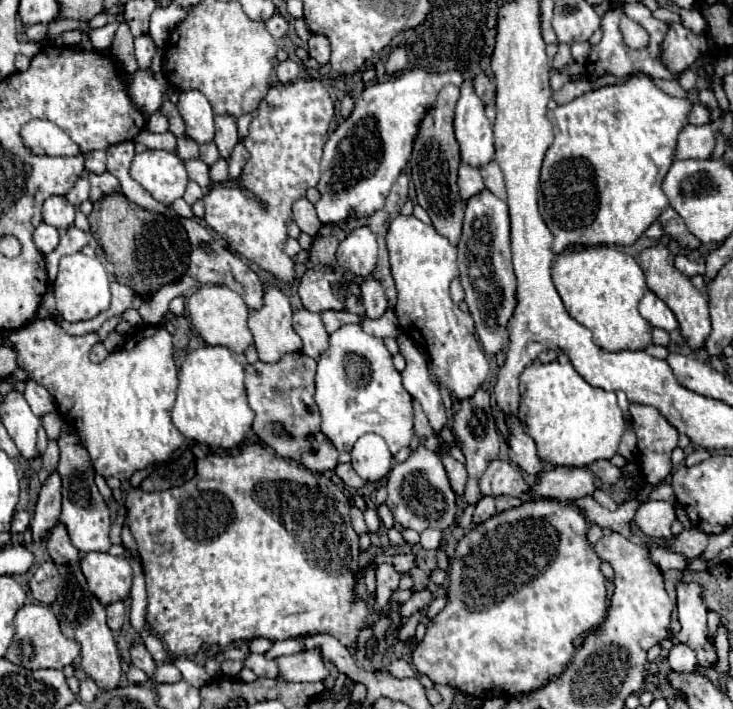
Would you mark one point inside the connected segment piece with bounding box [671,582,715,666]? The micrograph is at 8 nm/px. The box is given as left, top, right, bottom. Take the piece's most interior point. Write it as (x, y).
(692, 613)

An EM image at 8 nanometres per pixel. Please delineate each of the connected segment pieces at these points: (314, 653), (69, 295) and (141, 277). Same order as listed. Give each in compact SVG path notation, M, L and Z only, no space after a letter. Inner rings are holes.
M319 648L305 650L301 654L279 656L281 678L287 682L325 682L331 674L329 664L323 660Z
M75 252L69 256L63 256L59 262L59 274L53 284L53 294L57 302L57 312L67 322L81 322L91 320L97 314L105 312L109 308L109 274L107 268L97 260L89 258L83 252Z
M121 192L103 196L89 214L91 234L101 244L107 260L113 264L117 282L133 288L141 298L151 298L161 286L181 280L189 266L189 238L177 216L163 216L145 210Z

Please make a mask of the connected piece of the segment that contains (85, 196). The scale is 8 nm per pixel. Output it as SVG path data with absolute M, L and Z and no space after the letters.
M80 177L77 182L74 184L73 188L67 194L67 200L79 208L81 202L89 200L90 185L87 178Z

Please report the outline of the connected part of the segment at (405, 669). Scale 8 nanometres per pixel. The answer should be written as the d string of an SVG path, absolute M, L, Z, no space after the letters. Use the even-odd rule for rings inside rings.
M393 660L393 662L389 662L387 666L385 666L385 670L391 674L391 676L415 676L415 668L409 664L409 662L405 662L405 660Z

